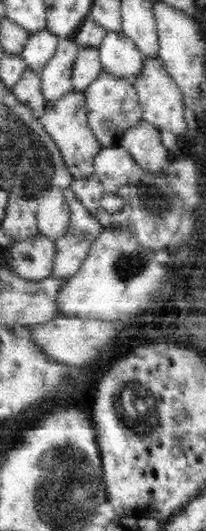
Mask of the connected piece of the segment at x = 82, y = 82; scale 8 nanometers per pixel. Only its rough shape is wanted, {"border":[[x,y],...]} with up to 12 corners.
{"border":[[77,46],[68,71],[82,92],[98,75],[98,48]]}

